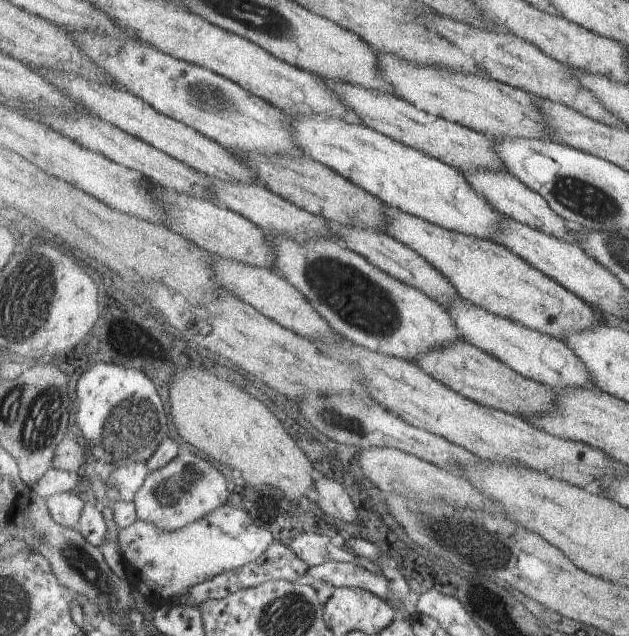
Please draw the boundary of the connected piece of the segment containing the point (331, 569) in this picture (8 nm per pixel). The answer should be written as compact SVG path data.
M329 561L310 567L308 575L334 587L363 588L389 600L391 580L384 573L375 574L357 564Z

